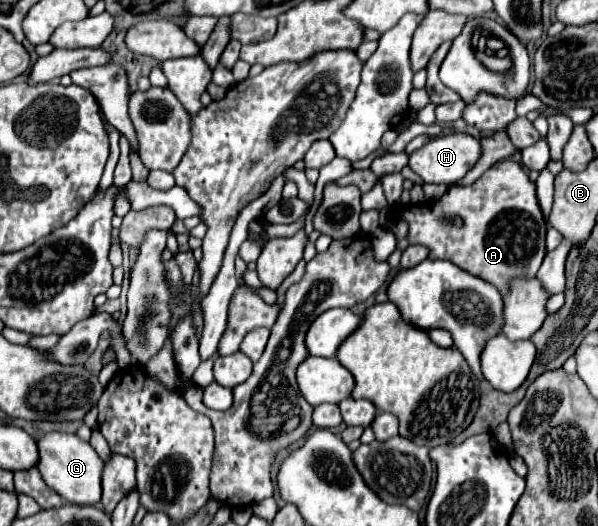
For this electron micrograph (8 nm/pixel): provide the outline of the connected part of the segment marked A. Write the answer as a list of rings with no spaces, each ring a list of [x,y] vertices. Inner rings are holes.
[[[504,159],[494,163],[474,185],[468,187],[450,187],[440,201],[430,201],[424,205],[408,205],[400,213],[402,219],[408,221],[410,243],[422,243],[430,247],[430,259],[444,259],[454,263],[456,267],[468,271],[474,277],[480,277],[492,283],[498,291],[506,293],[508,283],[514,277],[534,277],[540,269],[540,263],[546,255],[544,239],[546,239],[546,221],[542,219],[542,211],[536,199],[536,185],[530,183],[526,171],[520,163],[512,159]],[[460,217],[464,221],[462,227],[454,227],[448,219]]]

